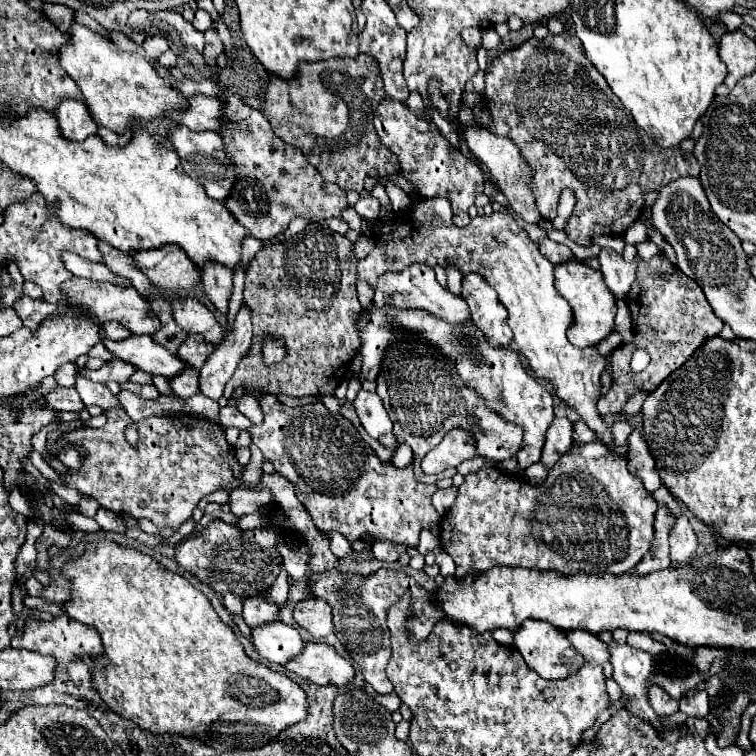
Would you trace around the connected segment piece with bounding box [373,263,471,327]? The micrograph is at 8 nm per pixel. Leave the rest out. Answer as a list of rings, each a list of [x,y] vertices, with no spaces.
[[[415,263],[411,267],[407,267],[401,273],[387,273],[379,277],[377,289],[375,289],[375,297],[373,297],[373,305],[383,309],[383,307],[395,307],[395,309],[419,309],[425,311],[429,315],[433,315],[435,319],[447,321],[449,325],[459,325],[465,327],[469,321],[469,305],[465,303],[465,299],[451,295],[447,289],[443,289],[437,279],[435,279],[435,271],[429,269],[423,263]]]

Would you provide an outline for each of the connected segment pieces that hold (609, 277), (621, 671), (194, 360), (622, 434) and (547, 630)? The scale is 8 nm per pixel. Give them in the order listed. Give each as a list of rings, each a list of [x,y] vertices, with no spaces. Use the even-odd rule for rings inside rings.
[[[601,249],[597,259],[607,287],[613,291],[617,299],[623,299],[635,281],[635,269],[639,257],[635,257],[633,263],[625,263],[623,257],[613,249]]]
[[[603,631],[597,637],[609,647],[609,663],[613,665],[613,679],[623,691],[625,709],[637,719],[645,719],[657,731],[661,731],[661,719],[655,715],[647,699],[647,679],[655,669],[655,661],[649,653],[633,649],[629,645],[617,645],[611,641],[611,633]]]
[[[189,335],[185,343],[179,347],[179,357],[187,367],[201,369],[205,365],[205,359],[215,351],[213,343],[205,343],[201,335]]]
[[[617,421],[613,425],[613,435],[615,435],[615,441],[621,445],[621,443],[627,443],[627,437],[631,433],[631,425],[629,421]]]
[[[529,619],[521,623],[521,627],[513,635],[513,647],[523,655],[527,667],[537,671],[537,675],[541,675],[543,679],[565,679],[569,677],[569,673],[575,673],[583,663],[583,659],[569,645],[567,637],[551,623],[539,619]]]

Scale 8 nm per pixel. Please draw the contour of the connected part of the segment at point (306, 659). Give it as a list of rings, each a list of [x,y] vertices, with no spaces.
[[[305,643],[305,651],[283,667],[317,685],[345,685],[353,679],[353,665],[325,643]]]

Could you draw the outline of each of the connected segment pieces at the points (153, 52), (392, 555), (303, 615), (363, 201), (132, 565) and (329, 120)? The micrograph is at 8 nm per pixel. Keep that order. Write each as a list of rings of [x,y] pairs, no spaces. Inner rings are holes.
[[[155,35],[155,37],[145,37],[143,49],[145,49],[145,55],[147,55],[149,59],[157,59],[163,51],[169,49],[169,45],[167,45],[167,41],[165,41],[163,37]]]
[[[373,541],[373,545],[371,545],[371,553],[373,553],[373,557],[375,559],[379,559],[379,561],[397,561],[397,557],[399,557],[399,553],[395,553],[395,549],[393,549],[395,545],[391,545],[391,543],[387,543],[387,541]]]
[[[307,597],[299,601],[293,609],[293,619],[299,627],[307,629],[315,637],[325,637],[333,631],[333,615],[331,607],[325,599]]]
[[[361,197],[361,199],[353,205],[353,209],[355,209],[361,217],[365,217],[365,219],[377,219],[377,217],[379,217],[379,201],[373,199],[373,197]]]
[[[97,539],[97,541],[89,541],[85,543],[85,553],[79,555],[73,561],[67,561],[61,569],[61,573],[67,577],[69,585],[71,585],[71,601],[61,603],[63,611],[67,613],[69,619],[81,621],[93,629],[99,631],[101,643],[103,643],[103,657],[95,659],[95,665],[91,669],[91,679],[93,679],[93,689],[101,693],[101,699],[109,705],[109,709],[113,709],[117,715],[131,719],[133,723],[137,723],[141,729],[151,731],[151,733],[179,733],[179,735],[187,735],[187,737],[199,737],[203,743],[207,743],[209,747],[213,747],[215,751],[235,751],[235,749],[247,749],[247,747],[259,747],[265,743],[271,743],[277,739],[277,735],[287,729],[289,725],[295,725],[299,721],[303,721],[307,717],[307,701],[305,701],[305,691],[287,675],[277,673],[267,669],[265,665],[251,661],[241,643],[237,641],[235,633],[231,627],[227,627],[217,613],[213,611],[209,599],[197,591],[185,577],[181,577],[179,573],[167,571],[157,559],[153,559],[151,555],[141,553],[139,549],[133,547],[125,547],[125,545],[117,545],[115,541],[109,539]]]
[[[361,53],[361,55],[357,55],[355,59],[347,59],[347,57],[345,57],[345,59],[325,59],[325,61],[317,61],[317,63],[305,63],[305,61],[303,61],[303,63],[299,63],[295,77],[291,77],[291,79],[287,81],[287,79],[281,79],[281,77],[277,77],[277,75],[271,75],[265,89],[267,89],[267,93],[263,95],[263,109],[261,109],[261,113],[267,117],[273,133],[275,133],[279,139],[283,139],[285,143],[299,147],[299,149],[303,151],[303,155],[307,157],[307,161],[309,161],[317,171],[321,171],[321,177],[323,177],[325,181],[337,183],[337,185],[339,185],[341,189],[345,189],[345,191],[353,189],[353,191],[361,193],[361,191],[363,191],[363,179],[365,179],[367,175],[371,175],[371,177],[387,177],[387,175],[399,173],[399,161],[397,161],[397,157],[395,157],[385,145],[381,145],[379,135],[373,133],[373,111],[375,111],[375,107],[379,105],[379,101],[385,99],[383,83],[381,83],[381,77],[379,77],[379,71],[377,71],[377,63],[375,63],[373,57]]]

